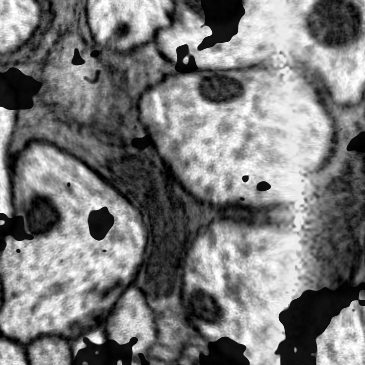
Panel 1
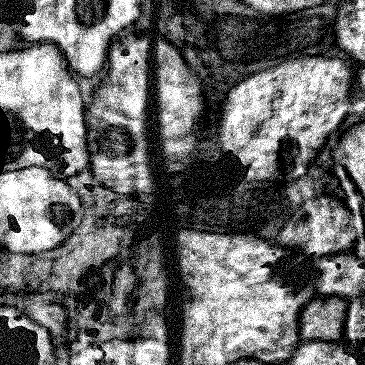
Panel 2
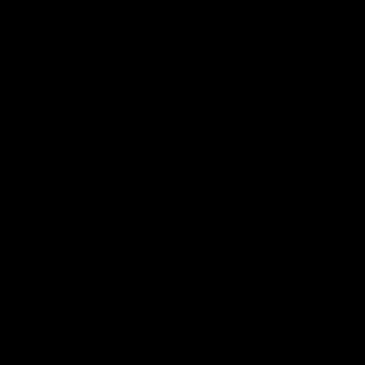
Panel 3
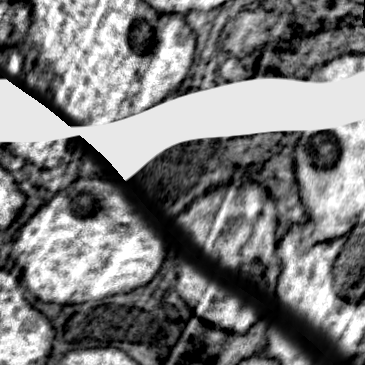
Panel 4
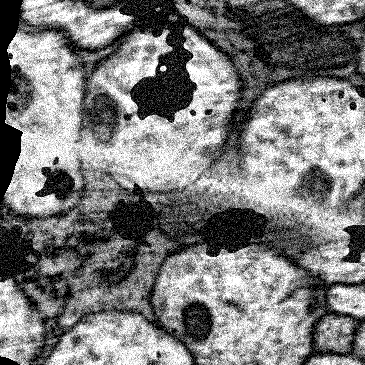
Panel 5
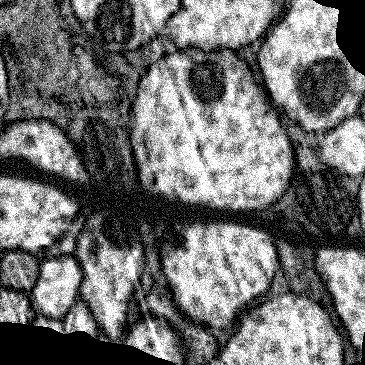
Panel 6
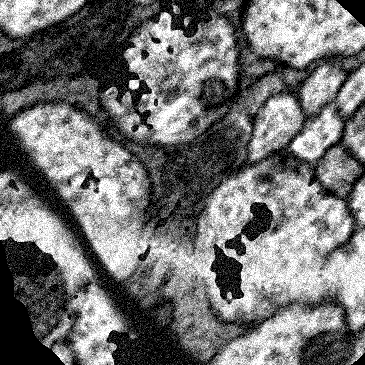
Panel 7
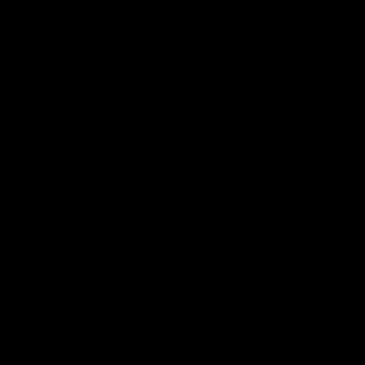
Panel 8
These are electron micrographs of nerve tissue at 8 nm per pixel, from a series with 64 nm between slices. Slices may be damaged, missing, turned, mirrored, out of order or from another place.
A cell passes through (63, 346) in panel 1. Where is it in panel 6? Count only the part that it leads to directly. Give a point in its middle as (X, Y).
(18, 271)

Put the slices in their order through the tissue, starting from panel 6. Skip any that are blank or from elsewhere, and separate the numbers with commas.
6, 4, 2, 5, 7, 1

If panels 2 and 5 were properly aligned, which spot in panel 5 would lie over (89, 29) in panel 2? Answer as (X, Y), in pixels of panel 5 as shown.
(110, 8)

